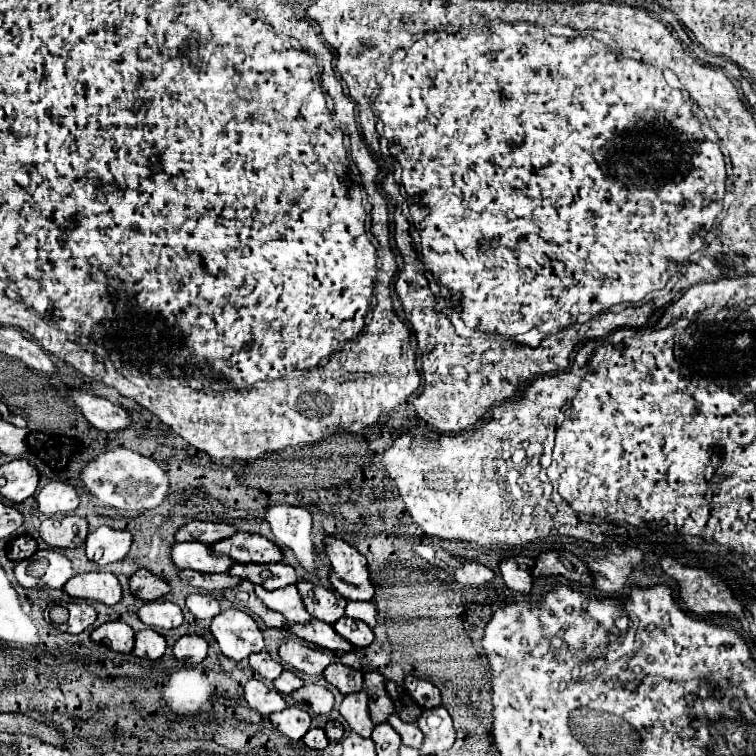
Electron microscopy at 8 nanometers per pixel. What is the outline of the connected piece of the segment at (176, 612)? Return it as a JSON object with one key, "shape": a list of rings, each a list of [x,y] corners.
{"shape":[[[153,600],[153,602],[145,602],[139,612],[137,612],[139,620],[143,624],[147,624],[149,628],[157,628],[157,630],[169,630],[169,628],[177,628],[183,622],[183,612],[177,604],[169,602],[169,600]]]}

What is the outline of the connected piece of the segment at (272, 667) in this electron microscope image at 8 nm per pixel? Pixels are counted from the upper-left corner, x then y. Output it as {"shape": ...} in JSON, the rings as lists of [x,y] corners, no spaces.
{"shape":[[[259,652],[259,654],[251,654],[249,656],[249,666],[253,670],[257,670],[263,678],[267,680],[275,680],[281,672],[283,672],[283,666],[279,662],[275,662],[267,652]]]}

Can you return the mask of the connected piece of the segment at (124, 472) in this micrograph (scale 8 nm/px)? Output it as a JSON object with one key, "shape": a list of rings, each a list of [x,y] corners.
{"shape":[[[115,448],[107,450],[105,454],[97,456],[95,460],[87,462],[83,466],[81,480],[85,488],[95,494],[103,504],[121,508],[121,510],[151,510],[157,508],[169,494],[169,478],[163,472],[163,468],[147,456],[141,456],[139,452]]]}

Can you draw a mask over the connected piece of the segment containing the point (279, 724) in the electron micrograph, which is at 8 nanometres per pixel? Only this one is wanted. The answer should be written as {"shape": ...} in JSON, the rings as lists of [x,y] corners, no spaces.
{"shape":[[[287,706],[285,710],[271,714],[269,720],[281,734],[289,736],[291,740],[301,740],[311,724],[309,714],[303,712],[301,708],[295,708],[295,706]]]}

